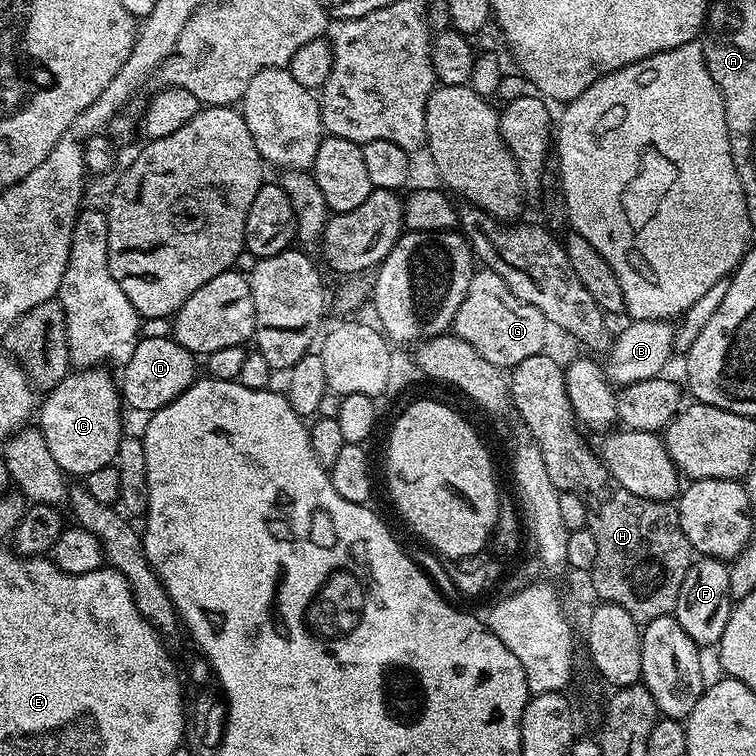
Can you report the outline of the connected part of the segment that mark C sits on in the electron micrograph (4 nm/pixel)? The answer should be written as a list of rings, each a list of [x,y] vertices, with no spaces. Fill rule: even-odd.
[[[100,366],[69,371],[67,378],[43,397],[44,405],[39,405],[40,432],[46,438],[46,446],[50,446],[54,462],[69,477],[83,478],[109,467],[120,449],[121,391],[108,372],[111,371]]]

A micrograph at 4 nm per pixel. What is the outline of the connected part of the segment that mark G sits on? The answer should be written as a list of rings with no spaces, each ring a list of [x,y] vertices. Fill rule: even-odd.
[[[481,267],[473,271],[466,298],[462,298],[462,306],[458,306],[452,320],[451,331],[458,338],[470,342],[470,346],[474,346],[474,350],[478,350],[478,354],[495,368],[511,370],[518,362],[536,356],[536,349],[543,340],[543,317],[534,306],[530,306],[530,302],[522,302],[522,298],[518,298],[502,278],[498,278],[498,274]]]

